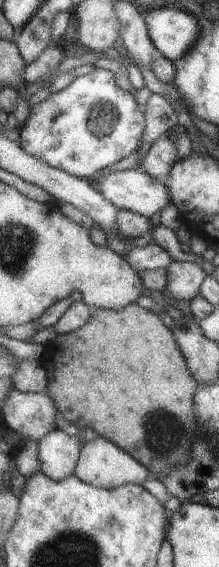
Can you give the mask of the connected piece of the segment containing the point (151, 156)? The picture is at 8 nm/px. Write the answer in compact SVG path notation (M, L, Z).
M164 135L145 151L145 156L136 168L164 184L168 172L176 162L176 144Z

